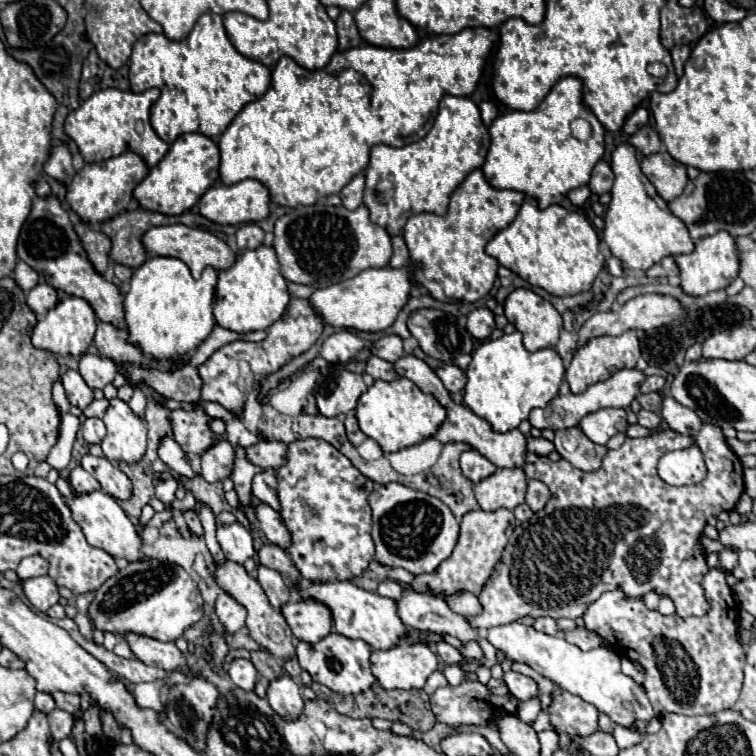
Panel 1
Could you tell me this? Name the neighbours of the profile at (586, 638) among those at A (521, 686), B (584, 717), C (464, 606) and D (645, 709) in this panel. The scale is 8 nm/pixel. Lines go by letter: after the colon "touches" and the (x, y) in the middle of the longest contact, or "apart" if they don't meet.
A: apart
B: apart
C: apart
D: touches (579, 647)

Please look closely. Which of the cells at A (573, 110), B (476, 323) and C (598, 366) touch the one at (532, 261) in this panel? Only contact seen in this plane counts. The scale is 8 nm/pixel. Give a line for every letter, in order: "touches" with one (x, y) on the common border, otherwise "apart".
A: touches (537, 202)
B: apart
C: apart

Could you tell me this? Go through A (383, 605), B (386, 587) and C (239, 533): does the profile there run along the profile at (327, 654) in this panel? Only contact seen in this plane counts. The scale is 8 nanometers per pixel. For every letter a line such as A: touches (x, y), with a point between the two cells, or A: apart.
A: touches (354, 639)
B: apart
C: apart

